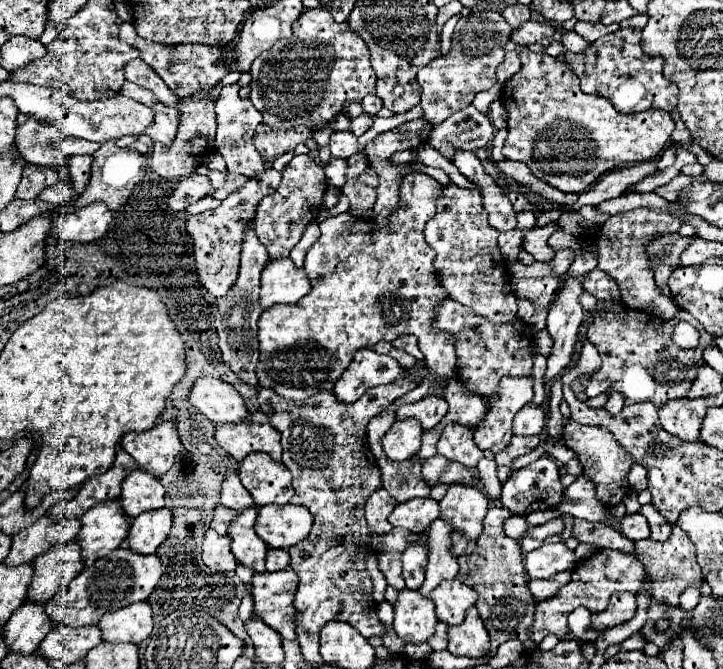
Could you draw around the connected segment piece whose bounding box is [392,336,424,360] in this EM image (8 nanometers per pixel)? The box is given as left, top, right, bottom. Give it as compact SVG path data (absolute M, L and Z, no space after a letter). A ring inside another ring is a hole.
M400 336L400 338L396 338L392 344L394 344L394 348L400 348L400 350L412 354L416 360L424 360L424 354L420 352L418 340L416 340L414 336Z

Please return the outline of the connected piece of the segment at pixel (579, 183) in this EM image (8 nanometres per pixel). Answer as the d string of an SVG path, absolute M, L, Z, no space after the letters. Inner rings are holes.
M520 48L520 58L522 68L504 84L500 98L508 112L508 138L502 152L508 160L526 162L536 178L562 192L580 194L590 190L604 174L652 160L666 148L674 130L670 112L620 114L606 98L582 94L578 76L566 62L528 48Z

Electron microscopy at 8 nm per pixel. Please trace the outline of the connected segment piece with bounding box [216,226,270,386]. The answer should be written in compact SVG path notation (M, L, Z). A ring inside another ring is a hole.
M248 226L246 228L246 236L244 236L244 244L242 244L242 264L240 264L240 276L236 280L236 284L230 288L230 294L218 298L218 316L216 316L216 330L218 330L218 336L220 336L220 350L222 350L222 360L230 366L230 370L234 374L238 374L246 384L252 384L256 386L258 380L256 380L256 364L258 364L258 340L256 340L256 330L258 330L258 318L260 314L264 312L262 306L258 306L260 302L260 272L264 270L266 262L270 260L266 248L260 244L260 240L256 238L254 234L254 228Z

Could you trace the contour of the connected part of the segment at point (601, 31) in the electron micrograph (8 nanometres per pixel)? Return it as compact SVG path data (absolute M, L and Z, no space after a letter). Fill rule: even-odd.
M576 22L576 32L586 40L586 42L594 42L614 30L618 30L620 26L618 24L610 24L610 26L604 26L604 24L586 24L586 22Z

